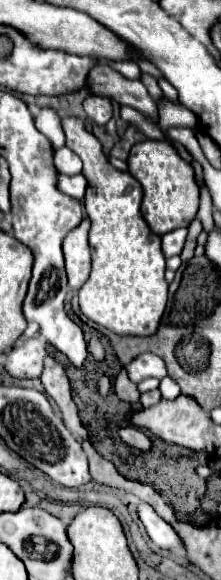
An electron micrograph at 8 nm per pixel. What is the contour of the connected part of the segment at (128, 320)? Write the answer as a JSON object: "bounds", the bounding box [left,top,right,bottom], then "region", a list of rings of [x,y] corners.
{"bounds":[62,117,168,335],"region":[[[64,117],[62,129],[66,135],[66,147],[72,149],[82,159],[82,163],[84,163],[82,175],[88,179],[84,205],[86,205],[86,211],[88,211],[88,217],[92,223],[92,227],[90,227],[92,273],[78,291],[80,311],[88,319],[92,319],[94,323],[106,327],[108,331],[112,331],[116,335],[154,335],[160,325],[166,303],[168,303],[168,283],[164,281],[166,261],[164,261],[164,255],[160,249],[160,237],[148,229],[146,221],[140,215],[142,187],[128,171],[118,171],[108,163],[106,155],[102,153],[100,141],[92,133],[88,133],[86,123],[82,119]]]}

